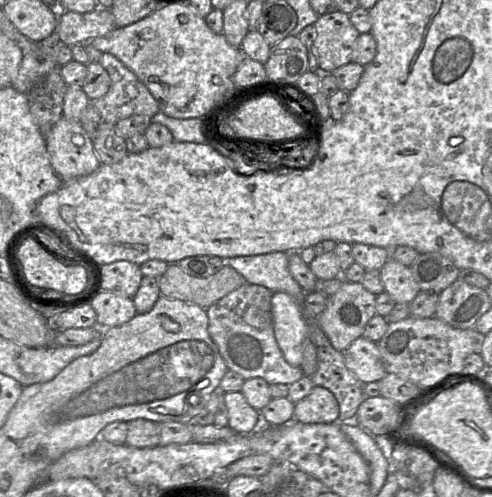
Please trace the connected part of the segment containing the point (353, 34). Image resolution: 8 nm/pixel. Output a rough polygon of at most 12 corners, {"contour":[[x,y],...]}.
{"contour":[[335,11],[315,22],[320,74],[353,62],[359,32]]}

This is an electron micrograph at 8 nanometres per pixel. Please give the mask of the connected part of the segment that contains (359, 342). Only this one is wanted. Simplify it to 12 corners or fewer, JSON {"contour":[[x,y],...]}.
{"contour":[[361,336],[343,352],[363,384],[387,374],[378,343]]}

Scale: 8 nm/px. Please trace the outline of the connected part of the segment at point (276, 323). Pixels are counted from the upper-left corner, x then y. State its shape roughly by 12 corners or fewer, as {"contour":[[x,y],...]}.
{"contour":[[292,296],[271,299],[274,336],[300,367],[308,324]]}

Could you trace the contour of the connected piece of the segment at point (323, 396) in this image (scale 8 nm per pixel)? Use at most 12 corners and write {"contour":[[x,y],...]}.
{"contour":[[314,386],[294,405],[293,420],[337,423],[339,404]]}

